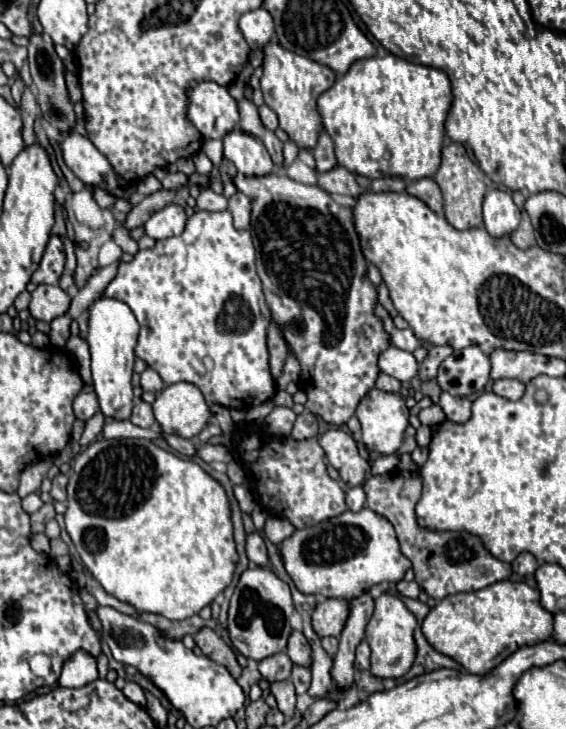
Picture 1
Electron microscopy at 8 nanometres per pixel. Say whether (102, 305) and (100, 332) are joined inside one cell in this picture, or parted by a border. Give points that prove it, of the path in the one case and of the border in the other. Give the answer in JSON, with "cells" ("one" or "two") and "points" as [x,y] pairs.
{"cells":"one","points":[[99,317]]}

